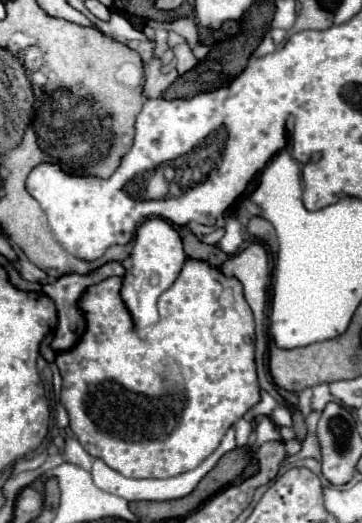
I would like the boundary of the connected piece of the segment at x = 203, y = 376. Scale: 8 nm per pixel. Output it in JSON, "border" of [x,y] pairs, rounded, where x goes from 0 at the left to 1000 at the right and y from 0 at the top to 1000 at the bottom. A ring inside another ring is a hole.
{"border":[[[550,495],[511,499],[489,537],[434,576],[439,618],[395,633],[378,629],[373,610],[345,587],[329,556],[329,530],[307,530],[285,541],[240,549],[213,579],[218,595],[229,595],[229,606],[240,610],[240,633],[229,637],[229,648],[218,648],[202,667],[152,671],[141,663],[149,679],[113,681],[138,694],[149,692],[174,721],[169,774],[185,782],[196,824],[246,870],[273,874],[251,897],[262,927],[351,958],[494,954],[522,946],[566,912],[566,904],[588,897],[594,885],[561,885],[561,878],[594,862],[622,824],[721,767],[704,702],[704,618],[693,587],[682,587],[682,576],[671,572],[671,549],[660,549],[649,533],[627,533],[610,514]]]}

